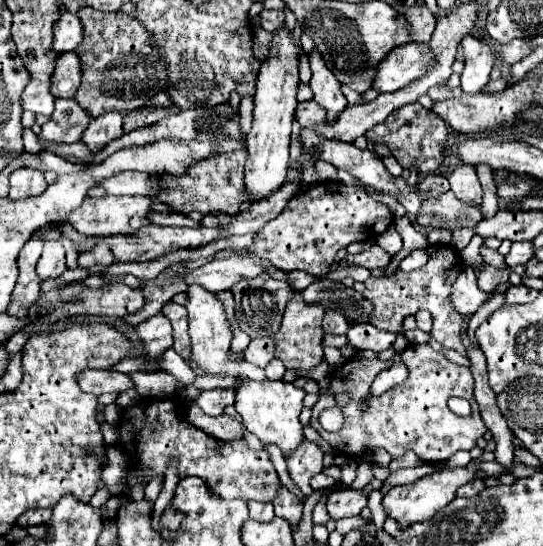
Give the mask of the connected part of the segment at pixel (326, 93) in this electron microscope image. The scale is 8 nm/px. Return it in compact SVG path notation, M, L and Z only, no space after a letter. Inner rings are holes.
M317 49L309 55L309 61L311 61L311 71L313 71L313 77L309 81L309 87L313 91L313 99L317 103L321 103L323 109L327 111L325 123L333 125L339 119L341 111L347 107L347 99L341 93L341 83L325 67L323 57L321 57L321 53Z

